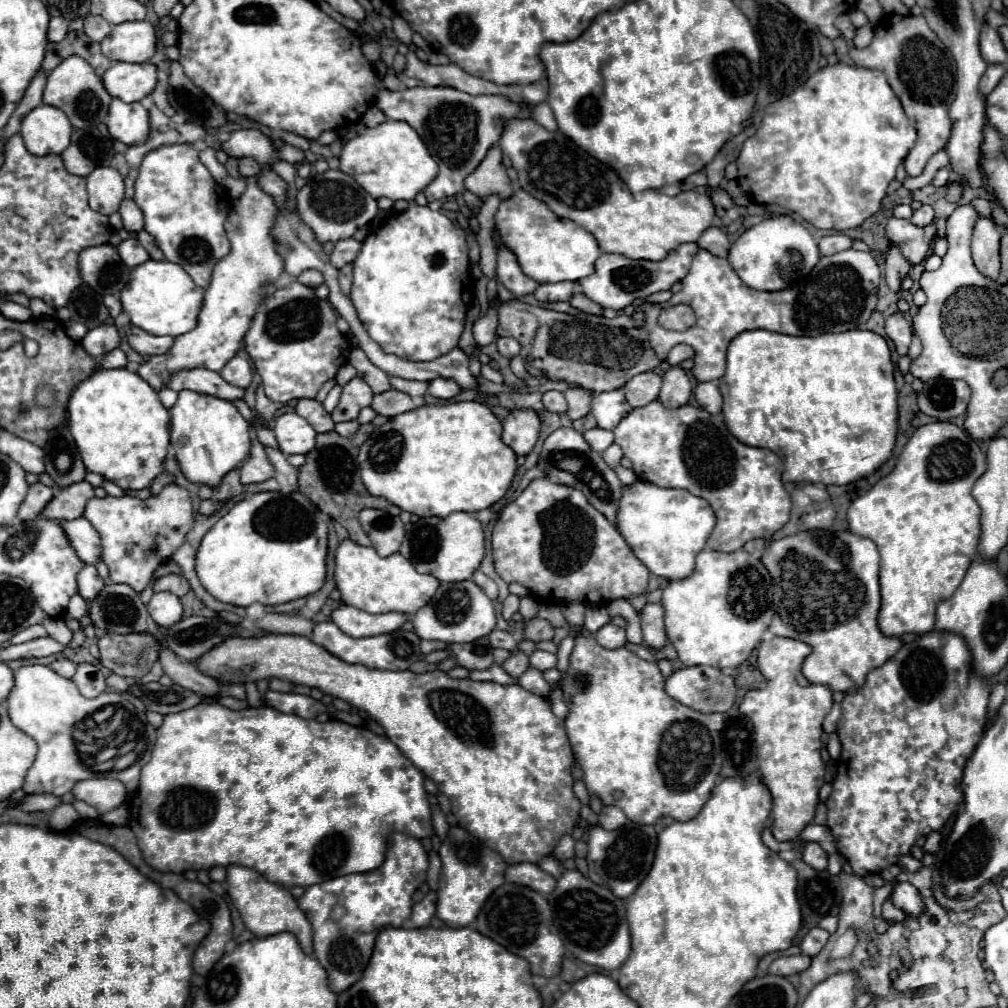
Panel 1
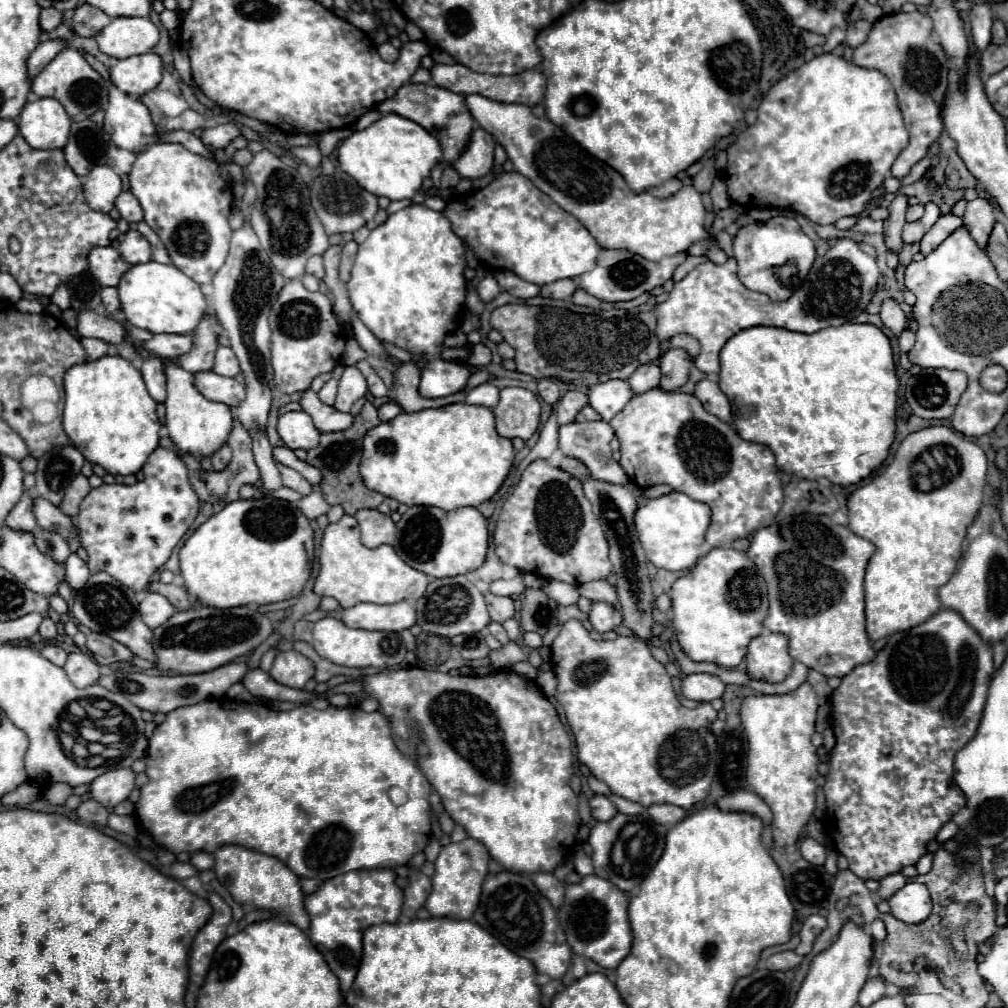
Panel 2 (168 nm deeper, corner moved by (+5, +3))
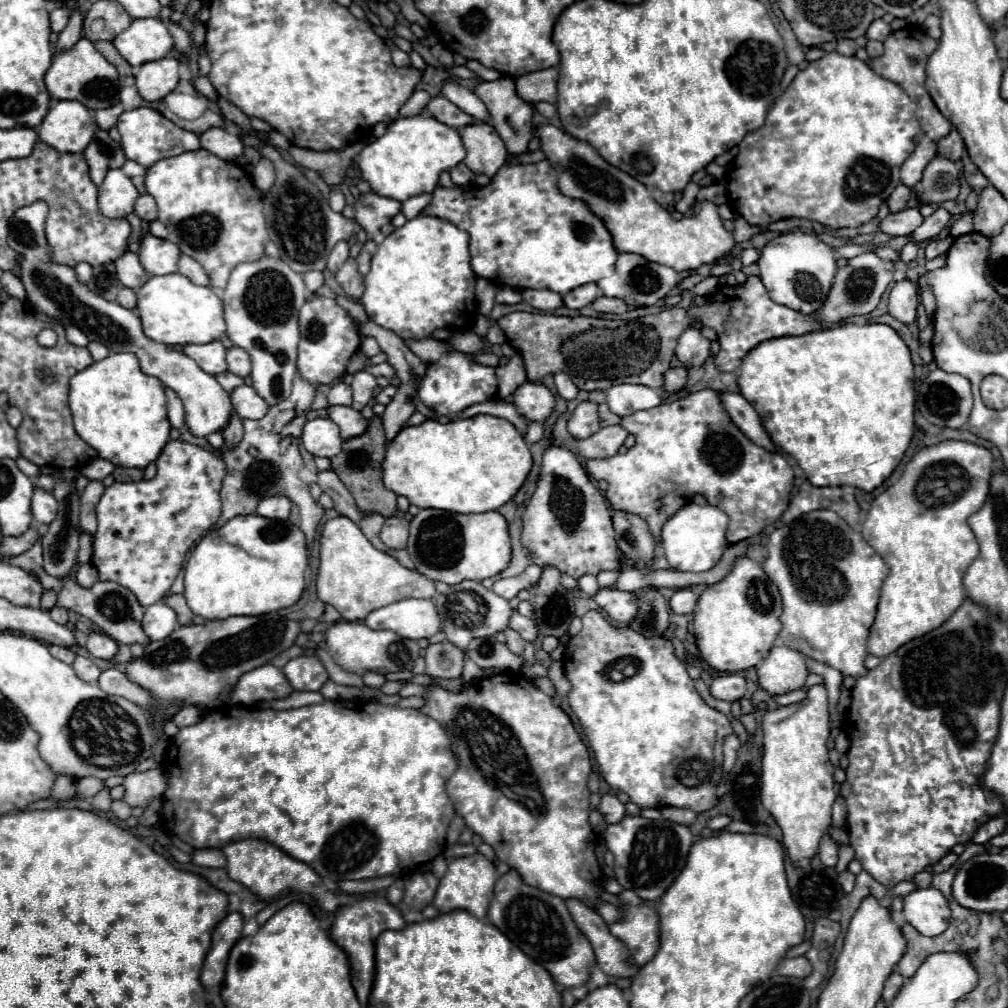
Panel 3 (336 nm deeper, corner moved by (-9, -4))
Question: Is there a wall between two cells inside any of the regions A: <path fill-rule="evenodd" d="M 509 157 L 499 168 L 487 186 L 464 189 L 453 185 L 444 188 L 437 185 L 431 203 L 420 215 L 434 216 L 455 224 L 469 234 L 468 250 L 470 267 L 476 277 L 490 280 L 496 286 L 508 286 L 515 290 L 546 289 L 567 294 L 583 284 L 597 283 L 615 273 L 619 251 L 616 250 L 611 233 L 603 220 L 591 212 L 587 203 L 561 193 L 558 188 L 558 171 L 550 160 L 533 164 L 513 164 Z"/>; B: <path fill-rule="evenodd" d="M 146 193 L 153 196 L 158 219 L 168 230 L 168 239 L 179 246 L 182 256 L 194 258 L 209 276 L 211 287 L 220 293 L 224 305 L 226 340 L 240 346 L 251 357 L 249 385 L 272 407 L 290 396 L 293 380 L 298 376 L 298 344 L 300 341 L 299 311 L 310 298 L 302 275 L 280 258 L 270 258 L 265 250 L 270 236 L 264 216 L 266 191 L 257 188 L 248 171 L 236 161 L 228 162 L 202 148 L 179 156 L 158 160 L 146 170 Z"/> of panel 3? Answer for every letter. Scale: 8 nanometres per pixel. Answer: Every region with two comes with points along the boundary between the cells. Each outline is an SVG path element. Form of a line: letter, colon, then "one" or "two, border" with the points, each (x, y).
A: one
B: two, border (268, 253), (261, 258), (239, 263), (231, 271), (226, 285), (219, 292)

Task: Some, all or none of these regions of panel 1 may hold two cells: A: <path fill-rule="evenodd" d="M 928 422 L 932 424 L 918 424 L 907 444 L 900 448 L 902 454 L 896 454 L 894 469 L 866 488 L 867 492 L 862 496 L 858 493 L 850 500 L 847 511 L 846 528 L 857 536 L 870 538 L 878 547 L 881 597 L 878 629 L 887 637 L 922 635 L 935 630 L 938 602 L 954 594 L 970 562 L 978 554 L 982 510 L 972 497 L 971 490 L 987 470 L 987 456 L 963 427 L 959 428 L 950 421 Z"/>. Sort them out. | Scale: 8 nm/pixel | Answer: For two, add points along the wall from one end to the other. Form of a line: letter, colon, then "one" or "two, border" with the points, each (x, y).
A: one

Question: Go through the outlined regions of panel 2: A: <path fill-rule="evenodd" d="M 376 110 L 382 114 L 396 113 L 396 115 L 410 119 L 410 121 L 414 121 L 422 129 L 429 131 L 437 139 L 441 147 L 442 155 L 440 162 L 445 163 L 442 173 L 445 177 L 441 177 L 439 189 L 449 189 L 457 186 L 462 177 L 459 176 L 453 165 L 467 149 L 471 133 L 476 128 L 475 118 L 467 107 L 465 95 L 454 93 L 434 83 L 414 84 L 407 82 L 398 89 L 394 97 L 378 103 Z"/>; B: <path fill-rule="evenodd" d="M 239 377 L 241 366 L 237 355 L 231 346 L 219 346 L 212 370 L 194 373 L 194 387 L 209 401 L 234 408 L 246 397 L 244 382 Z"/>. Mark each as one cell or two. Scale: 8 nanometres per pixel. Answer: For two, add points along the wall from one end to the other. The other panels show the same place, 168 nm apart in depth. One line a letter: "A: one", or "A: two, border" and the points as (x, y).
A: one
B: two, border (211, 370), (223, 376), (238, 378)

